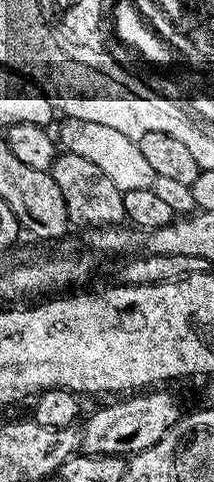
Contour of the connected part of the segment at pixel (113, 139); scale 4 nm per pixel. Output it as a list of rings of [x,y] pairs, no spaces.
[[[64,118],[61,123],[60,127],[59,125],[55,127],[54,137],[63,153],[83,156],[86,160],[91,160],[119,190],[152,189],[152,181],[155,180],[156,173],[154,168],[150,168],[146,156],[142,156],[142,148],[137,139],[122,136],[122,132],[116,131],[115,128],[94,124],[90,120]]]

